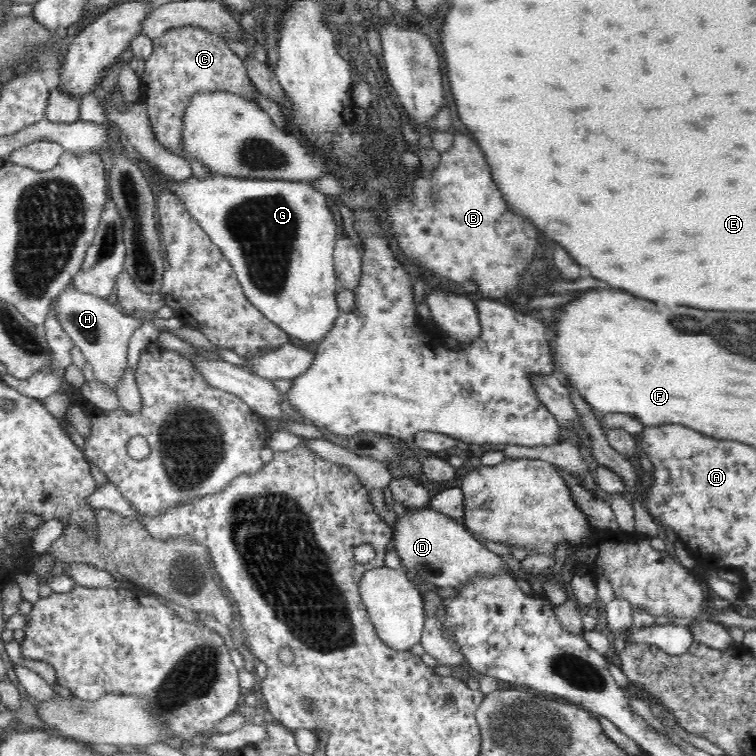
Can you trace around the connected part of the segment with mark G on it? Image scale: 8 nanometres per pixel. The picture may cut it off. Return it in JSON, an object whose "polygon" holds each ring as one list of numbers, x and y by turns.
{"polygon":[[138,158,146,169,150,182,164,187,164,190,176,194,209,235,213,244,220,248,251,304,264,314,264,317,277,324,291,338,302,342,320,342,330,332,334,322,342,314,339,310,336,292,338,290,337,272,333,259,336,242,336,222,328,210,326,198,320,192,314,192,306,182,288,180,260,180,226,176,214,176,211,179,188,178,184,182,175,182,161,176,150,163]]}

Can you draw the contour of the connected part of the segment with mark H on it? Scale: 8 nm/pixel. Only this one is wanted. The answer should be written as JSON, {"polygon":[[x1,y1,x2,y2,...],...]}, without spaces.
{"polygon":[[66,287,57,297,57,310,55,315,62,324,66,334,72,338,85,356,87,362,93,368,93,380,98,380,100,384,105,384,116,393,118,380,124,376,128,367,128,343,135,330,138,330,144,322,152,322,160,331,174,330,183,326,182,321,175,318,150,318,150,320,138,320,130,315,126,315,116,305,110,304,104,298,92,296,79,289]]}

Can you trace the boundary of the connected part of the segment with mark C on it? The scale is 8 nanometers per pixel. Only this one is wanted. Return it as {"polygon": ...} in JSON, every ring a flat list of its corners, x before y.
{"polygon":[[184,26,171,28,170,31,164,32,163,35,153,39,153,51,151,55,144,60,146,70,142,72,142,93,146,96,146,108,149,121,155,135,156,140,160,142,160,146,166,147,168,151,183,158,182,148,182,116,185,115,185,108,188,106,192,94,202,91,224,90,236,95,242,95,246,99,256,103,259,106,254,95,254,84,251,77,248,76,247,69,243,60,237,55,224,41,216,38,216,35,209,34,206,30,201,30,196,26]]}

